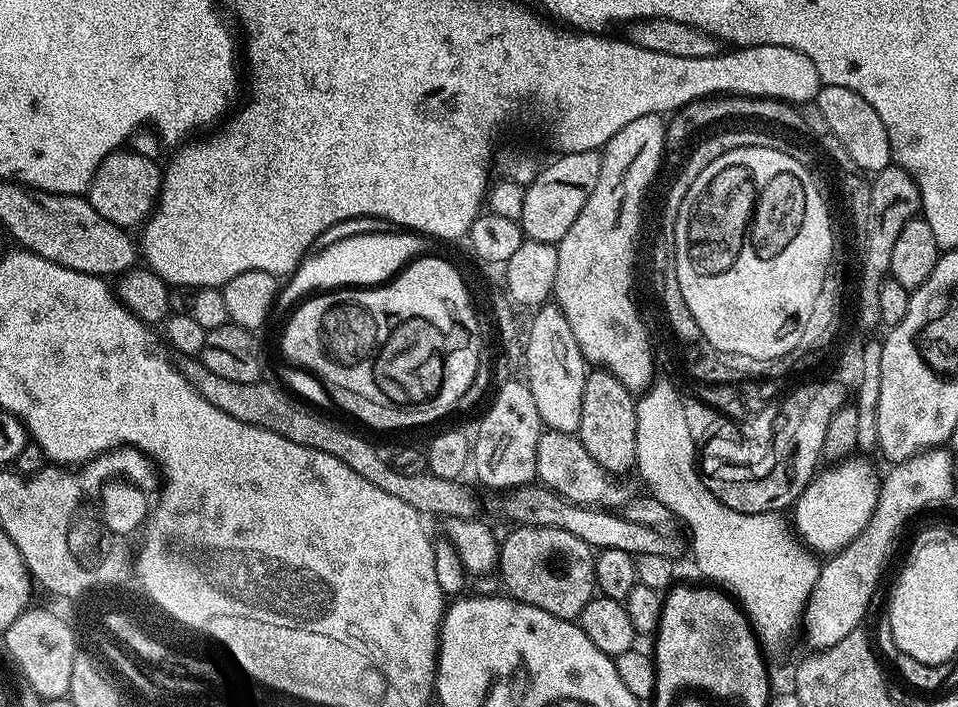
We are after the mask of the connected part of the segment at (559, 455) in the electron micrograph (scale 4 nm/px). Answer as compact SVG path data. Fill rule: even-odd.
M552 429L543 431L538 440L538 446L535 448L535 454L537 457L535 463L537 479L545 487L555 490L564 499L574 504L583 504L585 507L618 508L627 503L628 493L626 494L621 484L617 481L619 479L615 475L608 473L598 462L594 462L594 458L591 458L589 451L582 446L579 437L576 437L573 433L554 431Z

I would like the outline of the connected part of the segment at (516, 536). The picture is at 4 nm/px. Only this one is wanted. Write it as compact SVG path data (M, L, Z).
M516 526L508 537L503 537L500 546L500 562L498 576L506 587L507 595L513 600L520 600L530 606L538 606L538 610L546 610L546 614L554 614L554 618L575 621L582 614L586 602L597 595L596 587L596 552L582 538L574 538L574 534L566 534L566 530L557 528L530 528Z

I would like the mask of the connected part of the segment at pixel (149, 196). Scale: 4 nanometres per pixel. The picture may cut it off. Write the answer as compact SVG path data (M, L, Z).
M117 150L104 159L102 166L98 166L86 198L102 218L114 222L119 228L132 230L135 224L143 225L152 215L156 201L160 199L161 179L162 168L157 161L142 158L142 154L130 150Z

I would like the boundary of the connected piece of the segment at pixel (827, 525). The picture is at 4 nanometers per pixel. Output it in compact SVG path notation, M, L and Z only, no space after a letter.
M859 454L833 463L825 472L817 471L790 509L790 524L799 543L816 554L842 551L870 522L880 497L881 479L875 466Z

